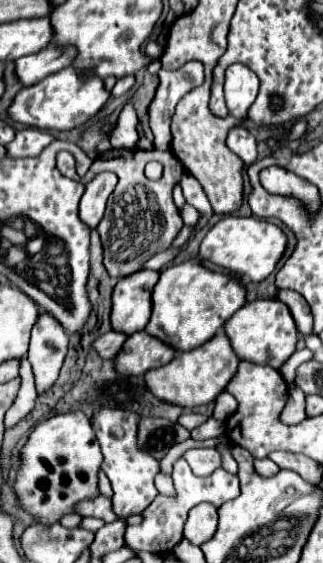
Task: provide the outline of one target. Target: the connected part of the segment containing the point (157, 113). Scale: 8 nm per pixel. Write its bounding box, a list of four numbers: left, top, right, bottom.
[148,61,204,151]

